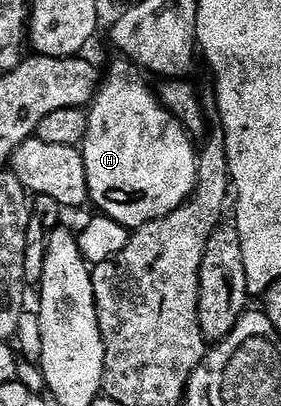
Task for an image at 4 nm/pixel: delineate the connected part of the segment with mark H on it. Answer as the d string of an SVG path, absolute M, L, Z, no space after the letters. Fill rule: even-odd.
M131 64L128 65L114 66L112 78L101 84L99 93L92 100L87 110L88 130L82 152L91 204L96 204L103 216L125 225L129 231L135 231L147 221L157 221L170 215L192 196L196 189L198 153L195 148L192 150L194 141L188 130L161 103L159 96L148 90L147 83L139 77L141 74Z

